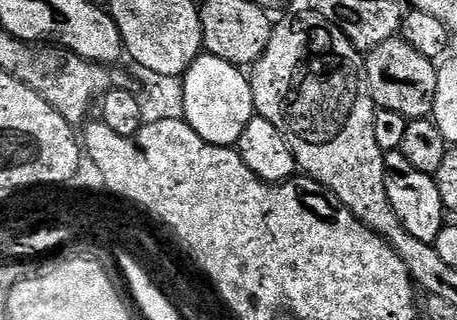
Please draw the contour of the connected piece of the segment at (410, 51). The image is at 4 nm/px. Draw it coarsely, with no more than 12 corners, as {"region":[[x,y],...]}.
{"region":[[394,38],[368,49],[378,109],[433,115],[434,61]]}

